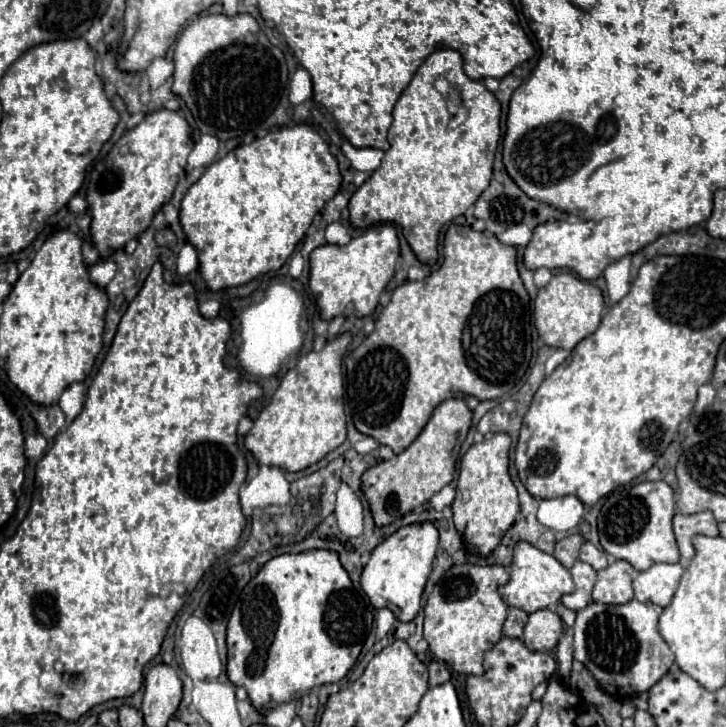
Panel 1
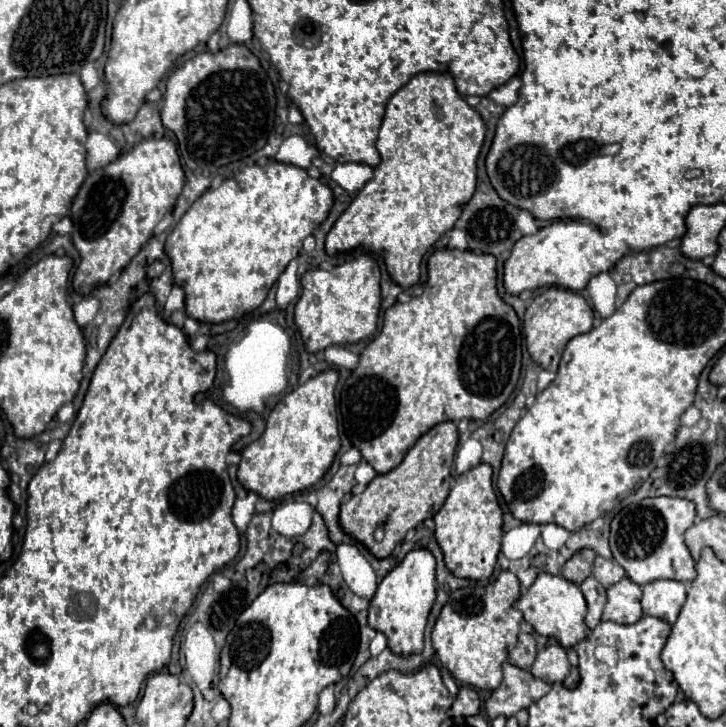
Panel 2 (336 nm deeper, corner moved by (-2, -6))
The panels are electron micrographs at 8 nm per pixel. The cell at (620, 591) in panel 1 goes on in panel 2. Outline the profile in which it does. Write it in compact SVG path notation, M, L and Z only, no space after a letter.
M628 576L608 588L608 602L602 620L612 620L618 624L634 624L642 618L640 608L642 590Z

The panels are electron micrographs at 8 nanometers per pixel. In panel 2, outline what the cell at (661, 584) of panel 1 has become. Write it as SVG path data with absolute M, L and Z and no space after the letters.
M654 580L642 586L642 610L646 616L662 618L674 624L686 600L686 584L678 580Z

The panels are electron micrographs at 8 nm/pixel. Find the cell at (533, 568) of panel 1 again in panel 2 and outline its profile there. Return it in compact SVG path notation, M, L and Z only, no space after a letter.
M540 572L538 578L534 580L534 584L526 590L526 594L520 594L518 600L514 602L514 608L520 610L524 614L524 620L528 624L532 624L532 628L542 634L542 636L554 636L560 646L576 646L584 636L586 636L586 626L584 626L584 616L586 616L586 600L580 592L580 588L572 582L568 582L566 578L558 576L558 574L548 574L548 572Z

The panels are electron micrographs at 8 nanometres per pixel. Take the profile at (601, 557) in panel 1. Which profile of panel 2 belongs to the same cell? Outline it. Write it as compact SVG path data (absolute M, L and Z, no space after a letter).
M596 556L592 576L594 576L604 588L608 588L608 586L616 584L622 576L626 576L626 570L624 570L616 560L608 560L608 558Z

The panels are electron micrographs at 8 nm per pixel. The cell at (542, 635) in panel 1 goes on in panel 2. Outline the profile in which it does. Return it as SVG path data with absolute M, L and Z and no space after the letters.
M548 644L536 654L536 660L532 664L532 674L540 680L546 680L548 684L562 682L570 672L570 662L566 656L566 650L560 644Z

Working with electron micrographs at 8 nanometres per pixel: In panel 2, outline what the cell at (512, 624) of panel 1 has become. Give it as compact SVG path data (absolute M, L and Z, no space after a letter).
M522 632L518 636L518 644L510 650L510 662L518 668L530 668L536 658L536 640L532 634Z

